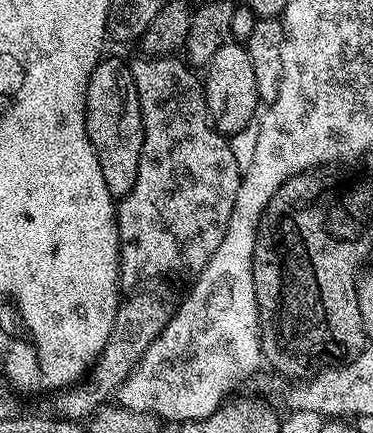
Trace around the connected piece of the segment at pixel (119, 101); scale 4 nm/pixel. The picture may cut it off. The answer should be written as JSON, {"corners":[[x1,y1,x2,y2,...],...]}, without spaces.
{"corners":[[105,56,93,69,85,93,85,123,87,124,87,136,95,148,95,156,99,156,99,168,103,168,103,180,107,180,107,188,113,194,114,199,125,198,127,192,135,188,135,175,139,173,139,152,143,152,143,120,135,80,129,71,128,61,120,62,117,58]]}

